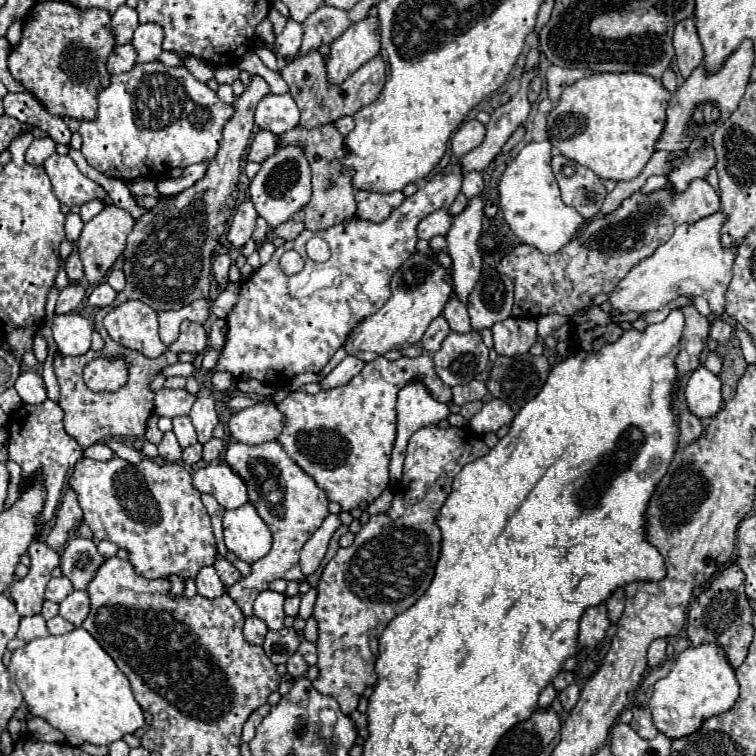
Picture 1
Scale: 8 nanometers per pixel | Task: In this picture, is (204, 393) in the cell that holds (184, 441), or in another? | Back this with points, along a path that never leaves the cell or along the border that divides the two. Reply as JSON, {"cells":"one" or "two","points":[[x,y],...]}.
{"cells":"two","points":[[189,416],[191,417],[193,425],[195,426],[198,435],[198,442]]}

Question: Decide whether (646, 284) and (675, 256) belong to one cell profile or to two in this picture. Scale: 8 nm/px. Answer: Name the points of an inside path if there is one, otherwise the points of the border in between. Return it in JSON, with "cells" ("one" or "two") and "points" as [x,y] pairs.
{"cells":"one","points":[[664,274]]}

